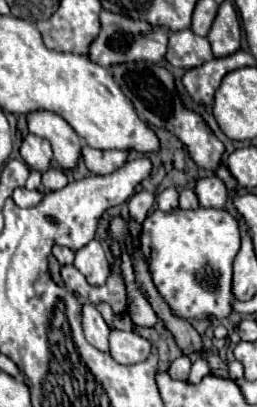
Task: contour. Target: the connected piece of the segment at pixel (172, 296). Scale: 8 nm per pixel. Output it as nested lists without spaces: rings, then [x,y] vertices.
[[[154,209],[142,225],[140,251],[150,263],[154,285],[176,315],[212,321],[232,313],[232,261],[240,251],[240,227],[226,209]]]

